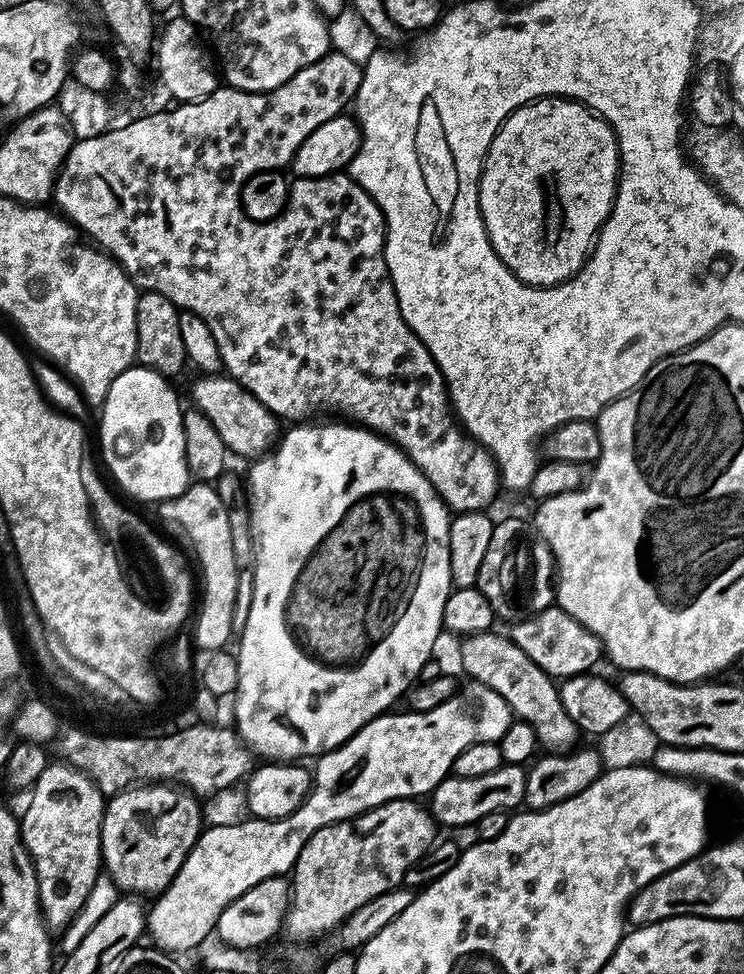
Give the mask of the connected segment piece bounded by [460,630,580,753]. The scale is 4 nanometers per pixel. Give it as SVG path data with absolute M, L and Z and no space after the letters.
M489 630L469 635L463 639L460 660L468 678L479 684L490 686L511 706L513 713L528 723L541 747L547 751L567 752L579 743L580 731L577 724L562 705L559 687L555 679L542 670L533 659L507 636Z

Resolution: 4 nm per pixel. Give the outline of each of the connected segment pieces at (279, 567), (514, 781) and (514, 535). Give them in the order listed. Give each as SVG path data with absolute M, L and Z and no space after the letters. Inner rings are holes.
M300 422L292 428L288 433L279 437L278 443L271 450L263 453L259 458L251 461L252 469L246 475L246 507L248 509L248 528L252 531L252 549L254 550L254 598L250 602L250 614L246 614L246 626L238 634L240 640L240 652L236 656L238 662L238 686L234 693L234 699L231 701L232 712L236 715L236 724L234 723L234 731L257 757L263 758L268 762L296 762L300 756L312 756L311 758L319 758L324 753L341 748L346 741L351 738L358 730L362 730L362 726L366 726L376 716L383 716L393 707L392 703L396 699L403 697L413 684L417 683L422 666L426 666L426 662L433 659L432 651L436 648L436 639L439 638L440 632L444 628L443 607L446 606L448 596L454 589L452 583L452 575L450 574L450 552L449 552L449 532L450 532L450 509L444 503L444 499L440 497L434 490L434 486L430 486L430 482L426 478L426 474L422 474L422 470L418 470L418 466L414 466L414 462L410 457L402 451L391 440L385 440L378 432L372 432L369 428L357 426L352 422L336 422L340 424L316 424L320 422Z
M506 764L500 765L498 770L490 774L482 774L482 778L462 778L455 774L449 775L448 779L436 787L430 793L430 811L432 819L437 825L448 828L460 828L463 824L474 826L486 814L494 814L501 810L516 810L524 804L524 791L528 773L525 765Z
M512 516L509 520L497 519L492 525L490 547L486 550L486 558L482 558L482 570L478 570L475 587L488 600L495 615L500 620L515 622L531 616L533 612L541 612L554 604L554 577L556 560L552 556L545 540L524 520ZM528 572L528 584L532 588L523 588L523 576Z

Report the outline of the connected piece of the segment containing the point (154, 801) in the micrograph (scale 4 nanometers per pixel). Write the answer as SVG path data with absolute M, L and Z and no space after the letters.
M168 782L138 784L116 793L105 803L100 858L103 871L121 893L152 898L170 886L200 837L199 803L187 788Z

